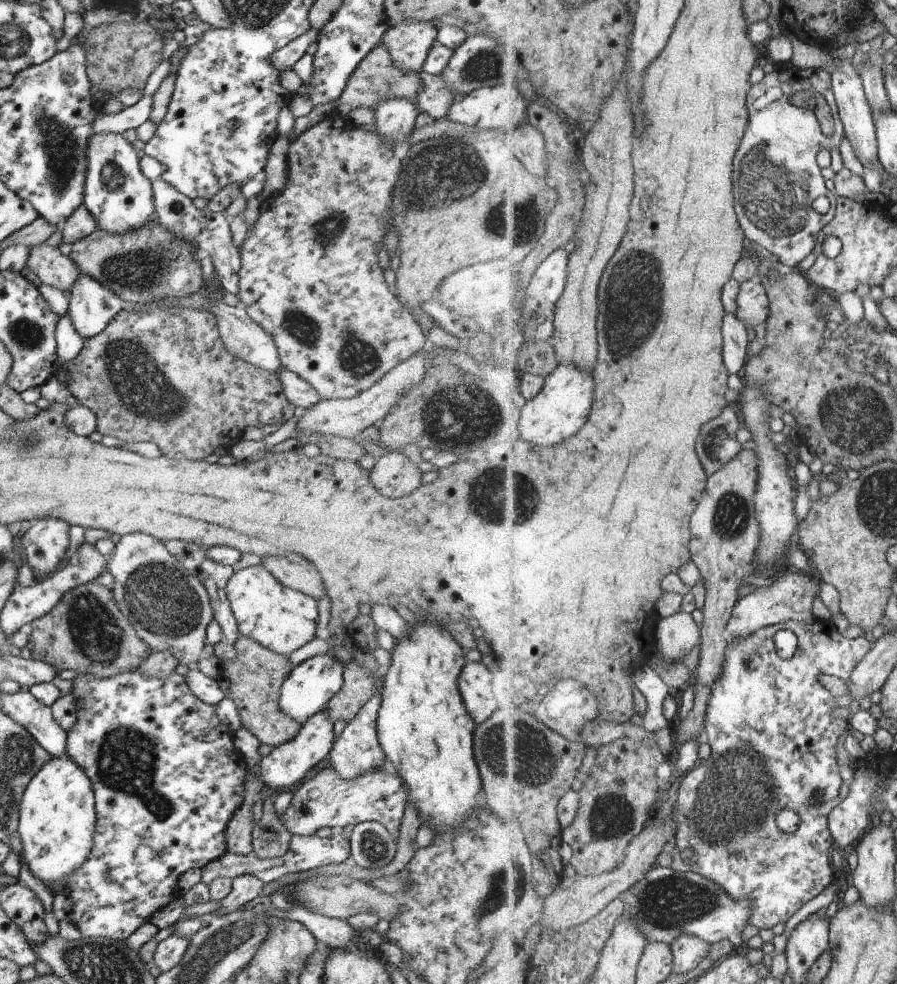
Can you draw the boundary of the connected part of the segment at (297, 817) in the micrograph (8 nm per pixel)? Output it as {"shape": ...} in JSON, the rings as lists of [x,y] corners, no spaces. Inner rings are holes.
{"shape":[[[387,760],[382,767],[369,769],[348,779],[342,779],[333,767],[325,766],[307,777],[292,793],[286,810],[280,815],[276,814],[291,835],[312,835],[315,830],[325,826],[333,831],[347,831],[357,823],[377,821],[396,840],[403,808],[408,800],[404,782]]]}

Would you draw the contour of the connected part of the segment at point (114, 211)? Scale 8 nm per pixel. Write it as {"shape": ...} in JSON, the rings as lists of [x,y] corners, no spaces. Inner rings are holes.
{"shape":[[[96,133],[89,137],[82,203],[95,219],[97,228],[106,233],[123,235],[155,220],[152,181],[141,173],[135,153],[120,134]]]}

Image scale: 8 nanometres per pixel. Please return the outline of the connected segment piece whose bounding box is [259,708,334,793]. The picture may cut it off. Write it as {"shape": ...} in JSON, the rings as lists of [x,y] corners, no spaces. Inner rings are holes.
{"shape":[[[325,708],[314,712],[300,725],[297,734],[279,746],[273,747],[268,755],[261,757],[259,762],[259,778],[263,782],[264,791],[283,792],[293,788],[293,784],[301,782],[301,778],[313,768],[317,762],[327,758],[332,747],[333,721],[328,717]]]}

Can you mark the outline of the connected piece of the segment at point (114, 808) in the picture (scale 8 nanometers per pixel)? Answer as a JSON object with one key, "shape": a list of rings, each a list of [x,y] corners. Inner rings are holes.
{"shape":[[[127,671],[127,672],[120,672],[115,676],[109,678],[99,678],[94,677],[93,675],[79,675],[72,680],[72,686],[70,689],[70,693],[76,699],[76,719],[75,722],[72,724],[72,727],[66,732],[66,741],[65,741],[65,750],[66,753],[70,756],[70,759],[73,760],[74,763],[77,763],[77,766],[82,768],[82,771],[87,775],[87,778],[90,780],[92,791],[94,794],[94,812],[95,812],[95,824],[93,827],[93,834],[92,834],[92,845],[89,849],[89,854],[85,857],[83,863],[81,863],[77,868],[76,871],[73,871],[71,874],[66,876],[65,882],[65,893],[67,893],[68,897],[70,898],[71,908],[68,912],[68,917],[70,922],[74,925],[77,930],[80,932],[81,937],[87,937],[90,939],[113,939],[115,941],[124,941],[129,934],[133,934],[141,924],[147,922],[147,918],[153,914],[153,912],[157,912],[157,910],[161,910],[164,906],[167,906],[171,900],[175,899],[176,896],[179,894],[177,891],[177,879],[179,878],[180,874],[183,874],[185,871],[194,868],[203,868],[208,862],[214,861],[218,859],[221,855],[223,855],[226,850],[226,842],[224,841],[224,832],[228,823],[228,820],[232,818],[232,814],[238,809],[238,807],[242,804],[242,799],[244,798],[244,782],[246,777],[246,766],[242,762],[242,759],[235,747],[233,747],[232,741],[232,732],[230,728],[225,725],[221,724],[217,715],[215,715],[215,706],[208,705],[203,701],[200,701],[196,696],[190,693],[189,687],[185,682],[185,679],[176,673],[171,673],[169,676],[165,678],[161,677],[154,677],[151,675],[144,675],[139,671]]]}

